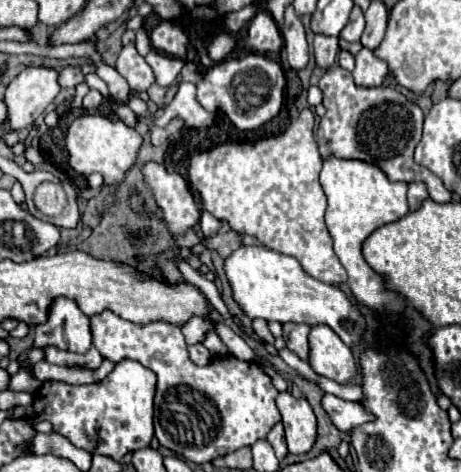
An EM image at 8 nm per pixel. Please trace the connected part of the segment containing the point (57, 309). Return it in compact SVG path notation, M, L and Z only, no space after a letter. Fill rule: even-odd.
M56 298L50 306L48 322L36 326L32 348L54 344L60 350L84 354L92 346L90 318L74 300Z

